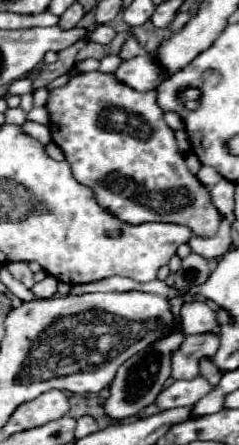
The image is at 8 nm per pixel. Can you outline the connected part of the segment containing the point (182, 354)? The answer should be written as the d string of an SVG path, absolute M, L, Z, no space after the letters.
M212 333L188 335L182 347L172 355L172 377L174 379L194 379L200 375L200 357L214 357L218 349L218 337Z

